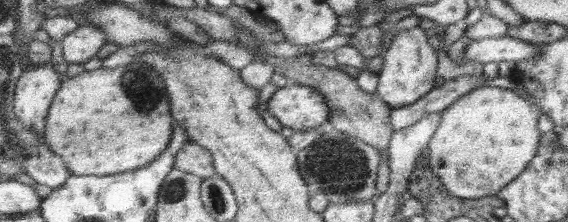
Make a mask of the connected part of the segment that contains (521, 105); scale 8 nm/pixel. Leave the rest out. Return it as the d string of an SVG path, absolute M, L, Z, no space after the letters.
M478 87L453 101L442 112L441 123L427 147L430 151L431 170L445 184L445 191L454 198L464 200L495 195L509 181L514 181L517 175L523 173L527 163L535 157L541 133L536 122L539 114L539 107L529 104L521 95L515 95L513 89Z

